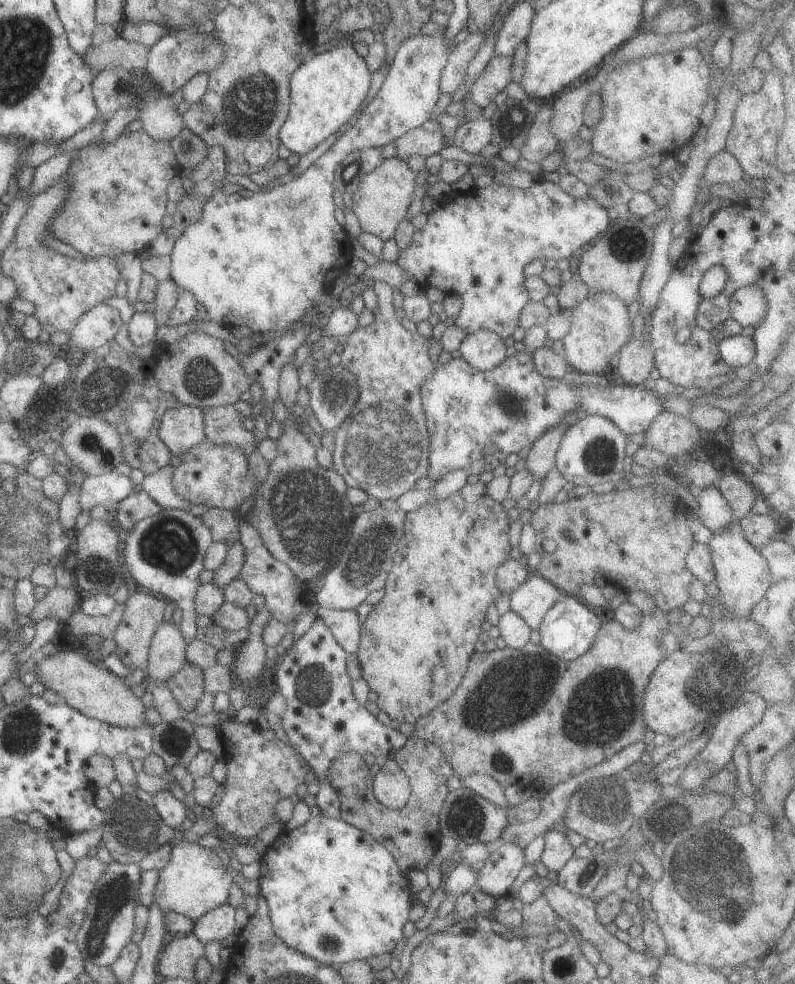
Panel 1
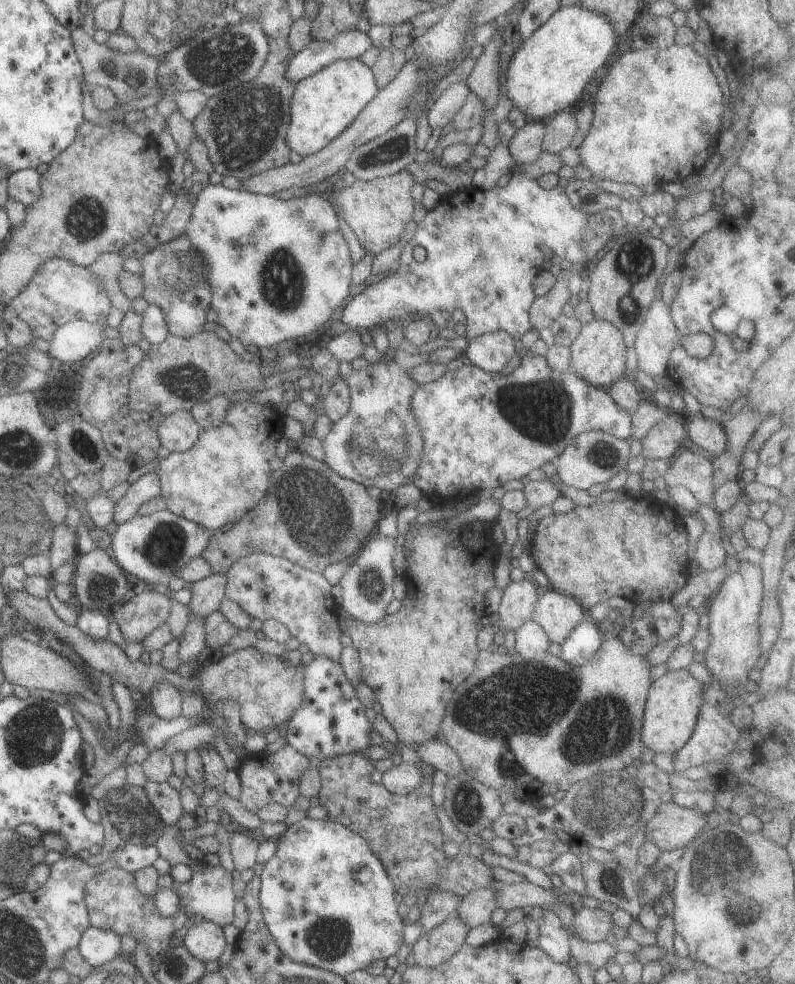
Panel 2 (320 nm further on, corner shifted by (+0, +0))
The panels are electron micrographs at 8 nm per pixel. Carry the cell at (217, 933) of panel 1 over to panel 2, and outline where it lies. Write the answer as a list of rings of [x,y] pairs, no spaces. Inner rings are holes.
[[[202,919],[197,924],[191,924],[179,942],[198,961],[217,961],[226,944],[221,930],[218,924]]]

